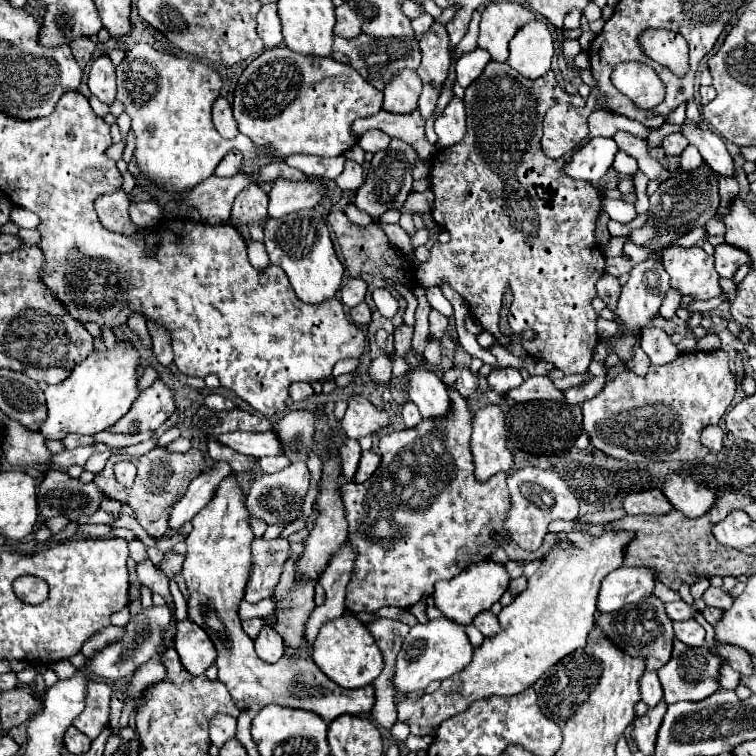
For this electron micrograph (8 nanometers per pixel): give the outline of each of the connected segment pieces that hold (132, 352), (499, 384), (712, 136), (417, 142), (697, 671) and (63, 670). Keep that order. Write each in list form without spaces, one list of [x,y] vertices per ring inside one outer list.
[[[118,339],[114,349],[94,349],[84,359],[84,363],[78,363],[78,367],[74,367],[74,371],[62,383],[48,385],[48,389],[44,391],[48,419],[40,425],[40,433],[46,439],[60,441],[66,433],[94,435],[98,431],[110,429],[120,417],[124,417],[130,411],[132,403],[140,395],[138,367],[140,353],[130,339]]]
[[[494,367],[494,371],[488,375],[488,383],[494,391],[504,393],[508,389],[514,389],[522,383],[522,375],[514,367]]]
[[[682,123],[680,127],[682,127],[682,135],[686,135],[688,143],[698,147],[700,155],[704,157],[706,163],[710,163],[710,167],[714,171],[718,171],[724,177],[736,177],[736,167],[726,149],[726,143],[716,133],[712,133],[710,129],[704,131],[702,127],[688,125],[688,123]]]
[[[382,109],[372,117],[356,119],[352,123],[354,137],[358,137],[358,139],[360,139],[360,135],[364,135],[370,129],[380,129],[380,131],[388,133],[390,137],[396,137],[396,139],[412,145],[414,151],[418,151],[420,159],[430,159],[430,155],[436,151],[436,147],[430,145],[430,141],[424,135],[424,119],[422,119],[420,111],[414,111],[410,115],[396,115],[396,113],[388,113]]]
[[[674,639],[674,651],[672,651],[672,659],[670,663],[666,663],[666,667],[662,667],[662,671],[658,671],[662,689],[664,689],[664,701],[670,703],[678,703],[678,701],[700,701],[706,699],[708,695],[712,695],[714,691],[718,691],[718,667],[720,667],[722,659],[710,655],[710,651],[706,651],[704,647],[688,647],[682,641]]]
[[[66,659],[66,661],[56,661],[54,665],[52,665],[52,669],[56,671],[56,675],[60,677],[60,679],[68,679],[70,675],[74,675],[76,673],[76,667]]]

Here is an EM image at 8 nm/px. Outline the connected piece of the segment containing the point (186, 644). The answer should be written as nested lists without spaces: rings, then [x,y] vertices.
[[[184,619],[184,621],[176,623],[174,647],[176,647],[178,655],[180,655],[182,665],[192,675],[204,675],[204,671],[216,659],[214,643],[208,639],[206,631],[202,627],[198,627],[190,619]]]

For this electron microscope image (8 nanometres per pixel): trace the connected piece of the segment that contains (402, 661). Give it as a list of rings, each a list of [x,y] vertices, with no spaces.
[[[440,617],[428,623],[418,623],[410,629],[410,633],[406,635],[402,649],[398,653],[396,659],[396,667],[394,667],[394,677],[392,677],[392,687],[398,693],[410,693],[410,691],[424,691],[428,687],[428,683],[432,681],[442,681],[448,679],[450,675],[456,675],[458,671],[462,671],[462,667],[466,667],[472,659],[472,651],[474,647],[468,641],[468,635],[464,633],[464,627]]]

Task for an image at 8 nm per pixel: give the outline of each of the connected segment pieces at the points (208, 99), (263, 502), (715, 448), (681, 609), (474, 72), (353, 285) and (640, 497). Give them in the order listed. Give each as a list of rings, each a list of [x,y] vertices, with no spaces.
[[[138,43],[116,67],[116,75],[118,101],[130,115],[132,133],[136,135],[134,157],[138,171],[158,189],[182,193],[196,187],[214,173],[222,157],[234,147],[242,153],[254,151],[258,155],[268,155],[266,149],[254,149],[244,135],[222,139],[222,135],[214,131],[210,109],[220,95],[222,77],[212,67],[200,61],[160,53],[150,45]]]
[[[290,463],[282,471],[258,475],[250,485],[250,491],[246,497],[246,507],[252,517],[262,519],[266,525],[284,525],[286,527],[300,517],[308,485],[310,485],[310,471],[308,471],[306,463]]]
[[[710,425],[704,427],[702,435],[700,435],[700,443],[710,451],[710,453],[718,453],[722,449],[722,429],[718,425]]]
[[[676,601],[676,603],[666,603],[666,615],[670,615],[672,621],[684,621],[684,619],[692,619],[696,613],[696,607],[684,603],[684,601]]]
[[[476,47],[474,51],[464,53],[458,63],[456,63],[456,79],[462,87],[468,87],[488,65],[490,61],[490,53],[486,53],[486,49]]]
[[[348,279],[340,291],[340,297],[342,297],[342,303],[346,307],[356,307],[358,303],[364,301],[366,297],[366,281],[362,279]]]
[[[650,489],[650,491],[640,491],[640,493],[630,493],[624,499],[624,509],[628,515],[638,515],[638,513],[666,515],[672,511],[672,505],[660,489]]]

